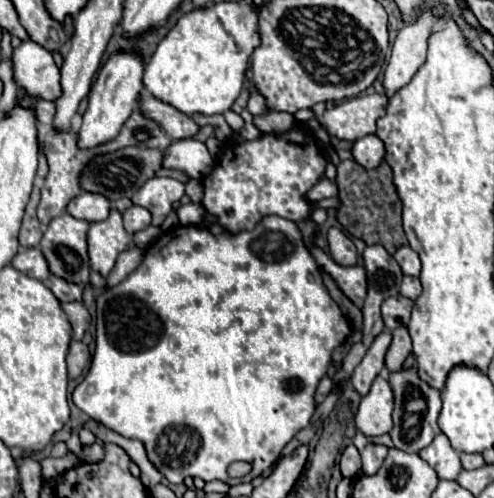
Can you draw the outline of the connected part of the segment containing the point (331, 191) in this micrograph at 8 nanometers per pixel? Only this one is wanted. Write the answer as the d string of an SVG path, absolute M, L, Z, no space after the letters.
M321 179L309 193L307 199L309 201L321 201L327 197L337 197L337 183L331 179Z

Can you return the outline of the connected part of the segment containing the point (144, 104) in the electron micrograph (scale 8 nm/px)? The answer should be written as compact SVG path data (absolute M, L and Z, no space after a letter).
M141 93L139 97L139 111L155 121L159 127L163 127L163 131L173 139L187 139L199 131L197 123L191 117L179 113L175 107L155 97L147 97L145 93Z

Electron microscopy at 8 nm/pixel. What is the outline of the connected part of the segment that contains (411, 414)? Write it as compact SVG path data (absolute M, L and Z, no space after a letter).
M415 365L401 367L395 373L389 371L387 381L395 395L395 409L393 409L395 427L391 429L389 435L397 449L407 453L417 453L423 447L427 447L435 439L435 435L441 433L437 425L437 415L441 409L441 393L437 389L431 389L423 379L419 379L419 375L415 373Z

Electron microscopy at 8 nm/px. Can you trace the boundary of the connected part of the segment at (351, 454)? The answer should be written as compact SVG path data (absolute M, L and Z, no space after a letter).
M353 443L345 447L339 465L341 465L343 477L349 477L349 479L355 479L357 473L361 471L361 455L359 455L359 451L357 451L357 447Z

